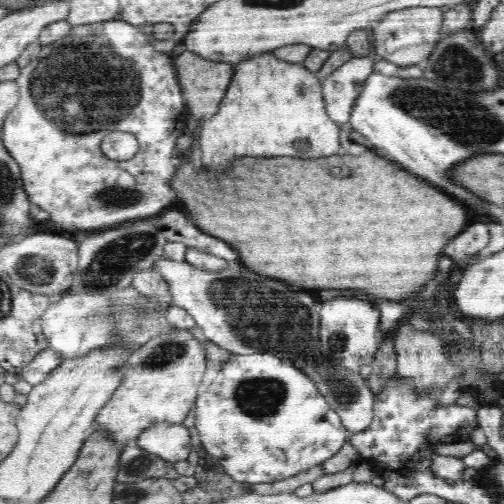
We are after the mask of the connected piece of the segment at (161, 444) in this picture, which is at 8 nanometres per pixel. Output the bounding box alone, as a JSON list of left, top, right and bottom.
[137,423,195,463]

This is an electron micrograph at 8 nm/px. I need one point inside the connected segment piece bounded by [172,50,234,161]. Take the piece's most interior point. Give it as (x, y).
(203, 83)

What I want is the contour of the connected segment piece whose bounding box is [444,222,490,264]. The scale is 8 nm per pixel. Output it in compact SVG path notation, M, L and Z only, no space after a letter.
M476 222L472 226L468 226L462 234L458 234L444 250L446 256L456 264L462 264L468 260L468 256L476 254L478 250L488 246L490 242L489 225L482 222Z

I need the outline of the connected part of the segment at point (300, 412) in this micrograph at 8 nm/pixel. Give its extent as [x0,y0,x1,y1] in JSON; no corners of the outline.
[193,354,352,483]

